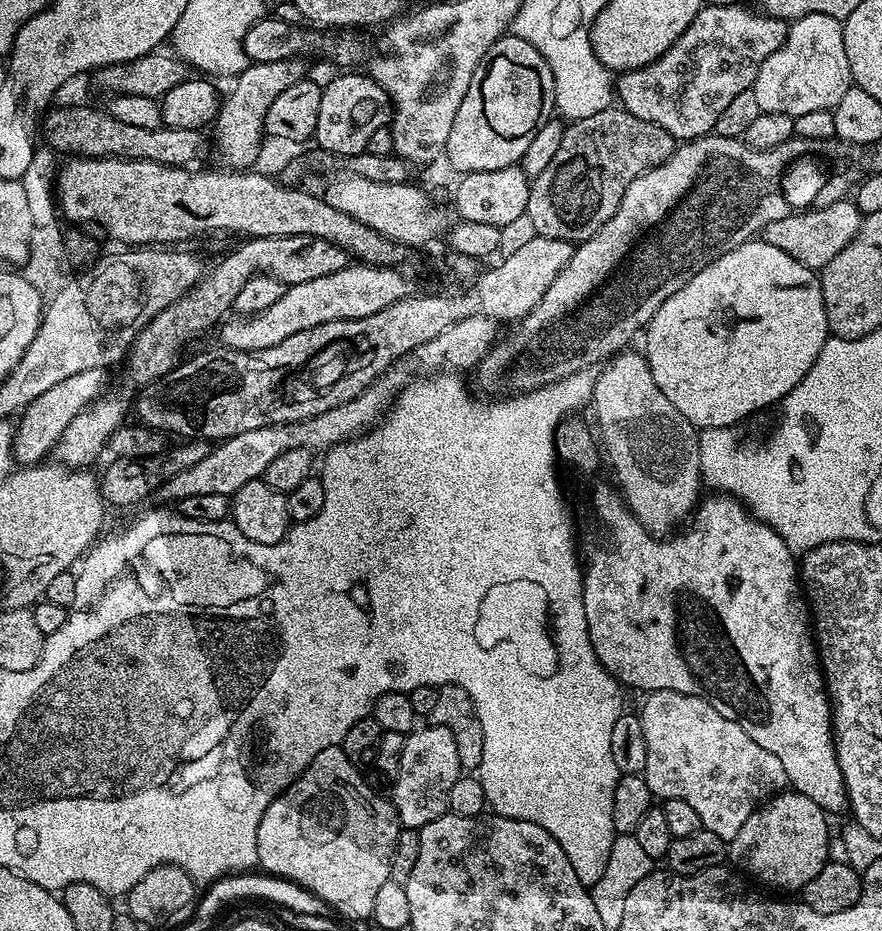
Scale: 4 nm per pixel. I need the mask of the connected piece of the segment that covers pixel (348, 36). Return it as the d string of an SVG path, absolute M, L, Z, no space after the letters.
M265 18L259 20L246 32L244 39L244 53L253 64L265 64L266 62L282 62L312 56L317 52L328 60L337 64L337 69L352 70L364 60L364 44L359 40L359 35L348 30L340 30L333 34L328 30L317 30L312 26L301 26L299 23L291 24L288 20L271 20Z

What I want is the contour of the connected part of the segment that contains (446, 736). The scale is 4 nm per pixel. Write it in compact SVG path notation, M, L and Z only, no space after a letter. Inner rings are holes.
M433 722L418 726L404 738L402 746L402 762L398 774L394 778L396 784L390 791L392 805L404 828L419 830L426 822L434 822L434 818L442 818L448 811L450 789L462 774L458 762L458 745L454 742L454 734L442 723Z

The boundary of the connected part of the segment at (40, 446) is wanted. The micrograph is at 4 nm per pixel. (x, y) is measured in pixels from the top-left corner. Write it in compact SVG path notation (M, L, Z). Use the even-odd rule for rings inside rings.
M105 369L82 370L82 374L74 374L62 382L57 382L46 394L38 394L34 402L27 404L23 412L19 413L18 423L14 428L12 437L12 455L15 463L20 466L38 464L45 459L44 456L55 449L58 438L62 438L62 430L82 414L88 405L93 404L98 397L103 396L106 391L104 385Z

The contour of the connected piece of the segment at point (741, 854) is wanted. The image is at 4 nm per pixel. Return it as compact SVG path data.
M785 790L746 818L746 826L742 826L742 830L738 830L736 837L727 845L727 855L737 869L745 868L740 870L753 881L761 880L772 888L781 888L784 894L799 893L806 882L810 882L810 878L814 878L814 874L829 863L827 819L829 817L824 809L810 802L810 798L795 790Z

